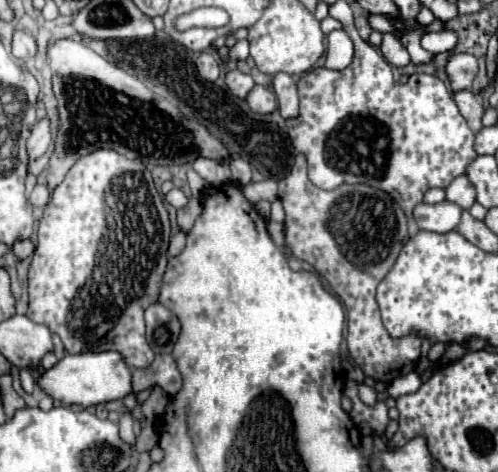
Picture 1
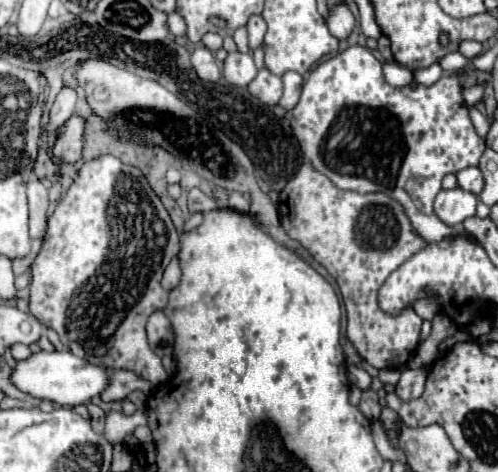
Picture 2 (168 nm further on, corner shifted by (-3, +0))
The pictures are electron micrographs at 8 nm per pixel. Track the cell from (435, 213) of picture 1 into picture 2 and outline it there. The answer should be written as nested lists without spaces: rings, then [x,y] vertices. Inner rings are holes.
[[[459,187],[441,191],[435,199],[435,213],[445,225],[461,225],[467,217],[475,215],[477,197]]]

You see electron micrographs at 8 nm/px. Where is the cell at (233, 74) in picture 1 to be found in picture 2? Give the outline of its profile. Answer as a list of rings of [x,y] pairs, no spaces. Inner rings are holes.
[[[237,51],[227,55],[225,67],[223,67],[223,77],[227,79],[227,83],[237,87],[247,87],[255,75],[257,75],[257,69],[255,69],[251,53]]]

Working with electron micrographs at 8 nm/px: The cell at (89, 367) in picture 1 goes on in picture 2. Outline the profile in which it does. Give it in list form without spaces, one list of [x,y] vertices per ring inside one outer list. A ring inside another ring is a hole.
[[[37,351],[27,361],[17,363],[11,381],[15,383],[17,389],[37,399],[47,399],[63,407],[77,407],[101,395],[105,391],[105,385],[109,385],[109,375],[111,373],[107,367],[93,365],[69,351],[53,351],[53,353]]]

